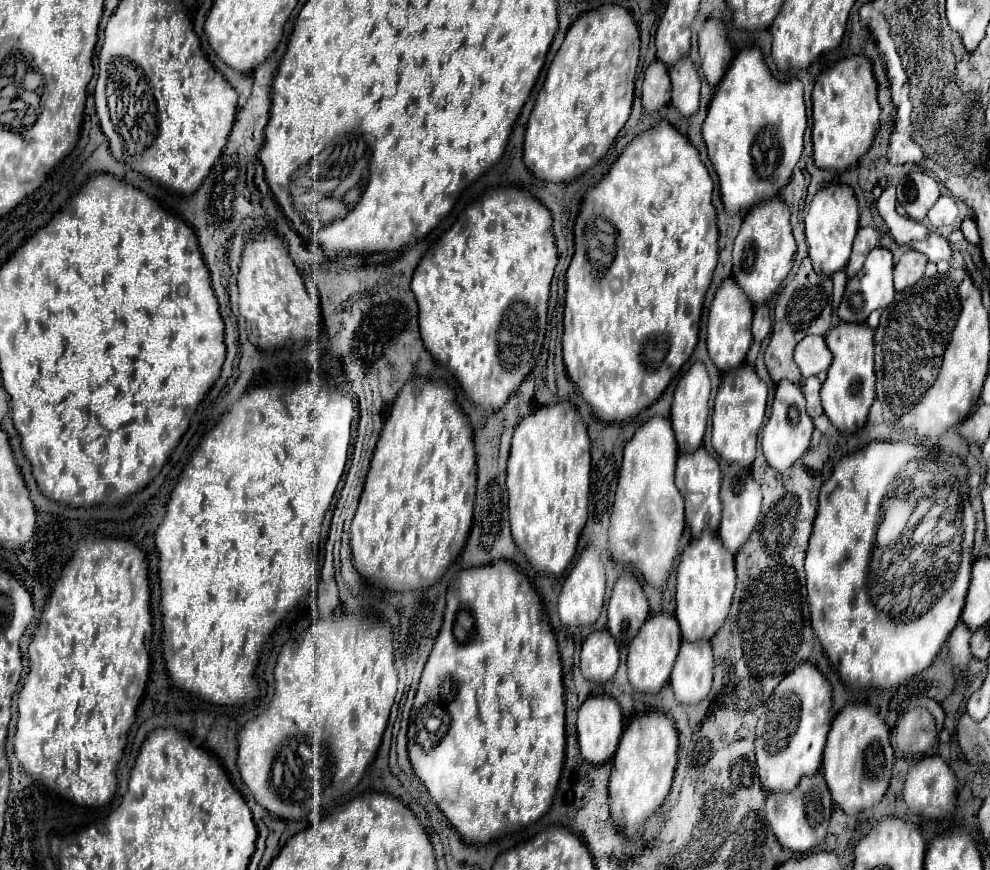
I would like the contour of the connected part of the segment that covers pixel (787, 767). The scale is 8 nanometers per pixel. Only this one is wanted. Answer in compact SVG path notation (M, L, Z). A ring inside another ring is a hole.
M799 664L773 690L767 712L761 714L755 730L755 754L759 778L765 790L789 792L803 776L813 776L823 758L827 732L833 720L831 686L815 664Z

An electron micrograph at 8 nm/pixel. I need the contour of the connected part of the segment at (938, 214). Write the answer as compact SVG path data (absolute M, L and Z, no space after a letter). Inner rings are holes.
M941 196L937 204L929 210L927 218L933 228L949 228L957 216L957 204L951 196Z

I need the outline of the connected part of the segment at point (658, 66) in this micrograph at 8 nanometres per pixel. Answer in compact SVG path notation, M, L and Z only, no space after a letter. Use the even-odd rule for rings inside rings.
M653 60L645 70L643 78L643 108L647 112L657 110L659 106L669 104L671 98L671 82L667 76L667 66L659 60Z

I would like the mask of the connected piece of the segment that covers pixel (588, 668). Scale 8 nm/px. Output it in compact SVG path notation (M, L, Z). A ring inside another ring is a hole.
M593 632L585 638L581 648L581 672L591 682L607 682L619 666L619 648L613 636Z

